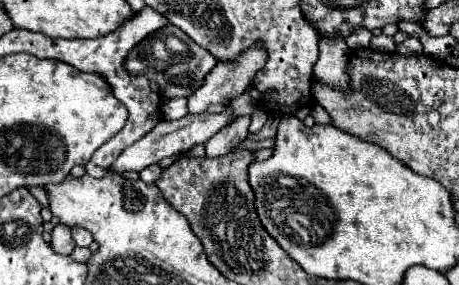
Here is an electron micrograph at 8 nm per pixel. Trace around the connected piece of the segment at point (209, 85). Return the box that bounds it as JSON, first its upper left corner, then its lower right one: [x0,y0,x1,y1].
[188,48,266,114]

